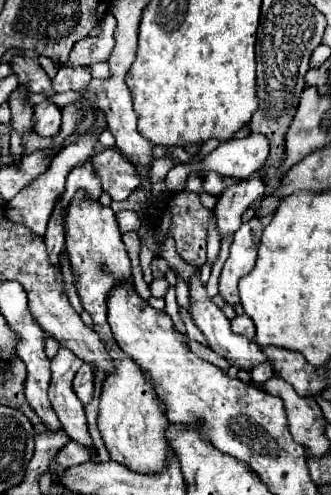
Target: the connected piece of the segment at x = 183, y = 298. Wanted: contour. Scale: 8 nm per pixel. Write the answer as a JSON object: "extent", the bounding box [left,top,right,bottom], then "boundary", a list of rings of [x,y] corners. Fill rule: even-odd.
{"extent":[176,279,190,311],"boundary":[[[178,279],[176,283],[176,293],[178,293],[178,305],[188,311],[190,309],[190,289],[182,279]]]}

